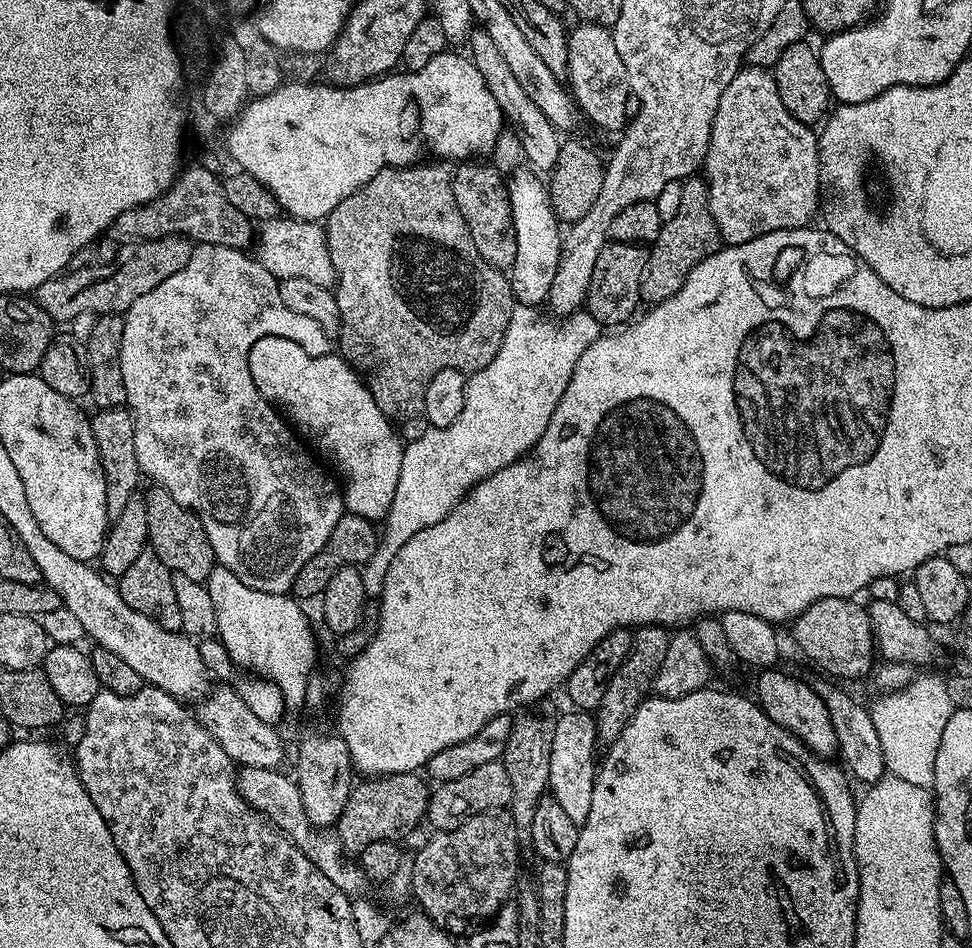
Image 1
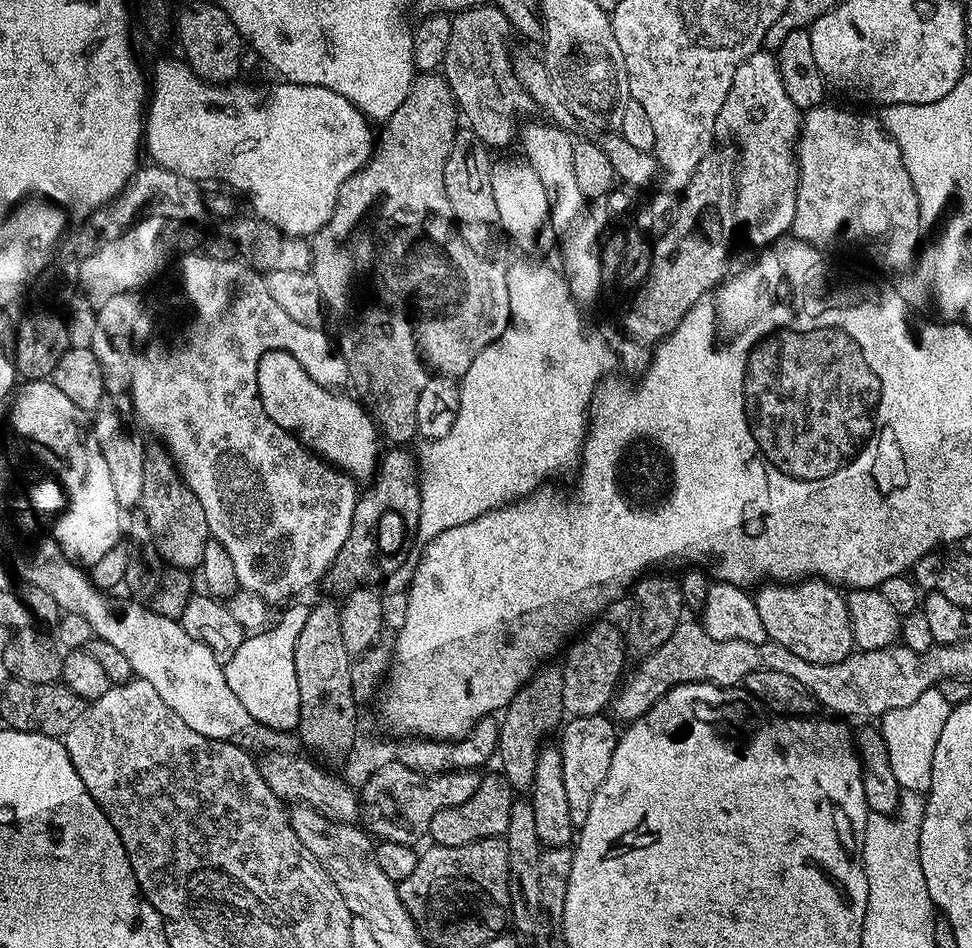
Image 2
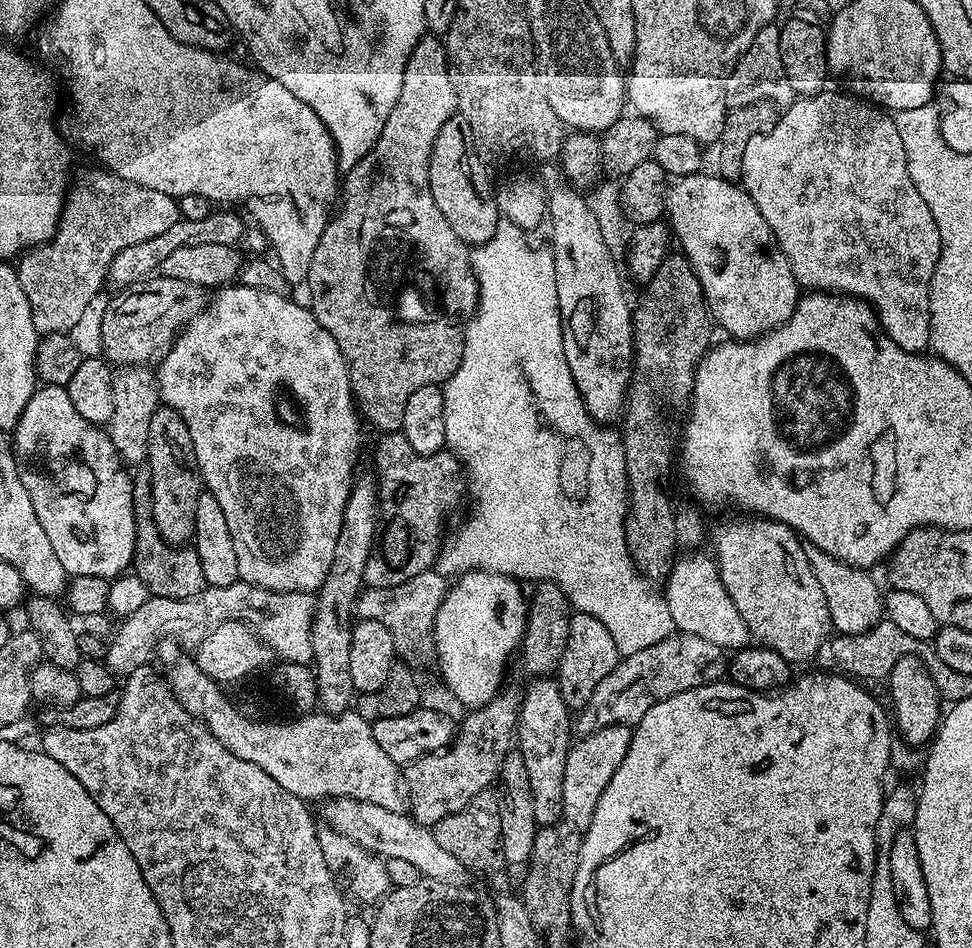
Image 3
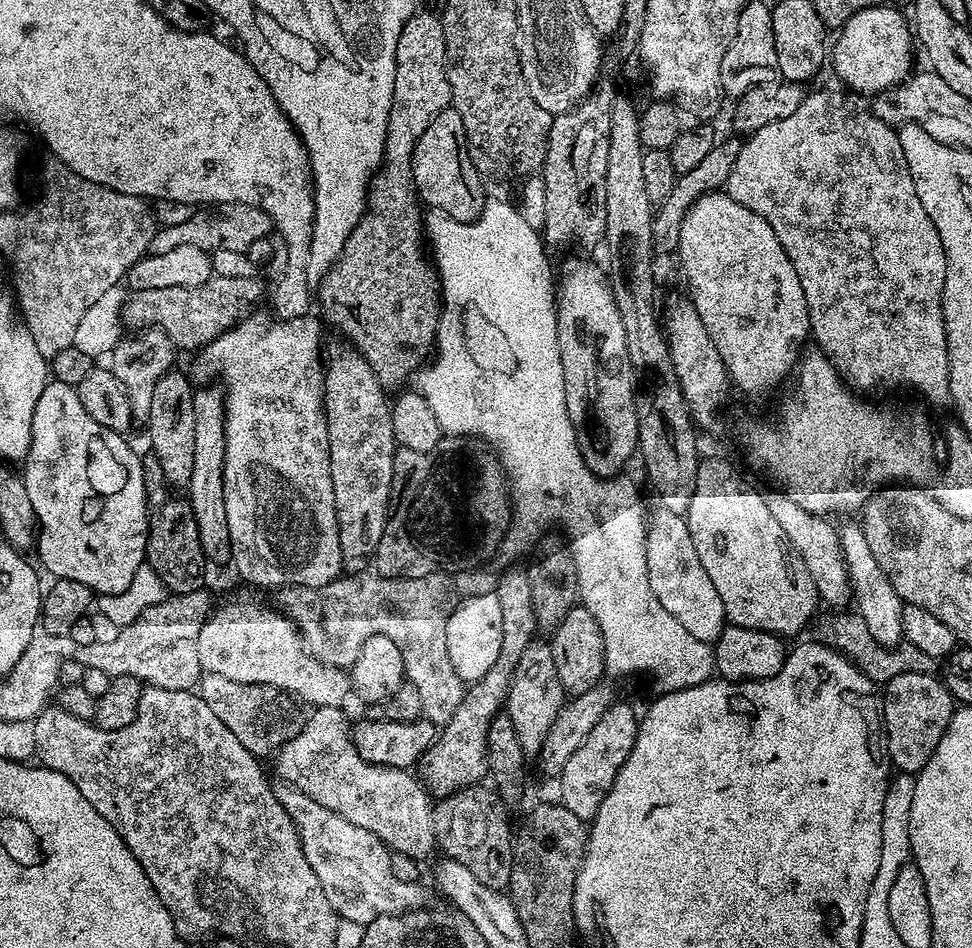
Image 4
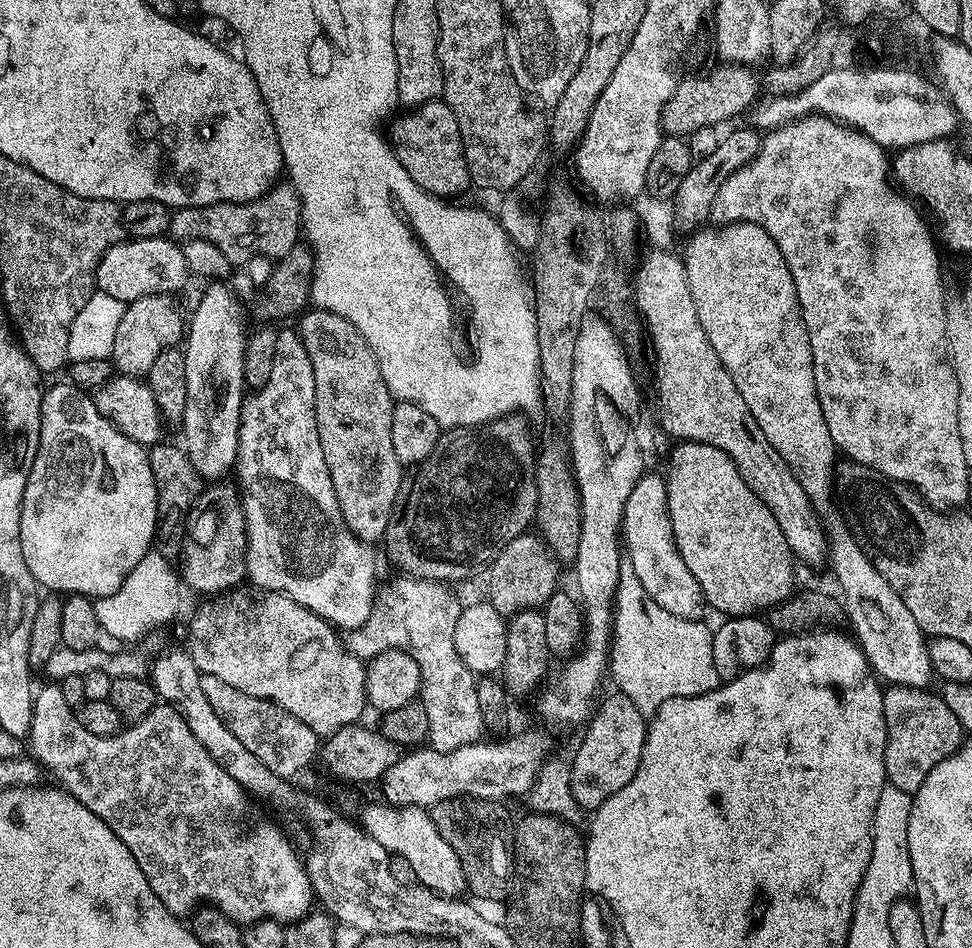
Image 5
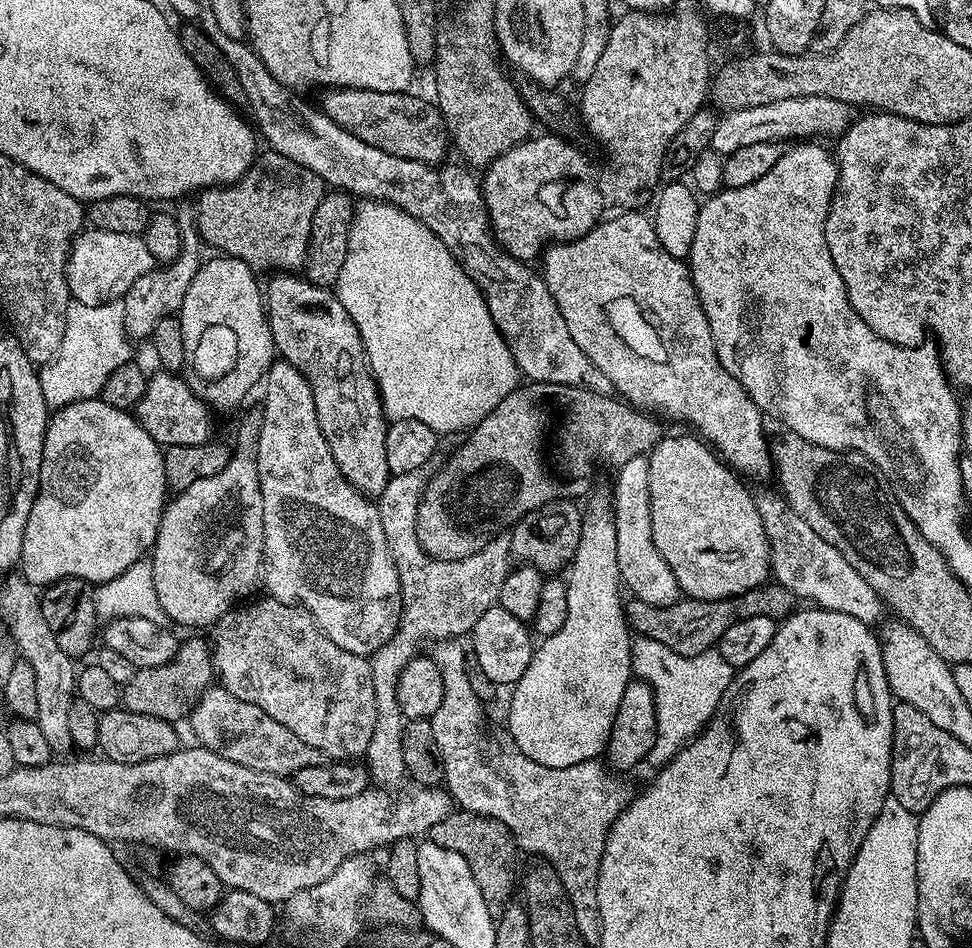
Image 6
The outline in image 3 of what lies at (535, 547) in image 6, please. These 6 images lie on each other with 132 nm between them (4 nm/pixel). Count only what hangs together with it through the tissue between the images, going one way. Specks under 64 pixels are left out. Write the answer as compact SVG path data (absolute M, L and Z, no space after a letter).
M511 682L505 683L494 699L480 708L471 709L468 717L459 721L456 738L447 748L428 752L406 765L406 792L415 819L431 826L442 818L450 818L450 814L466 810L478 794L489 791L497 783L503 760L514 748L521 699L522 688Z

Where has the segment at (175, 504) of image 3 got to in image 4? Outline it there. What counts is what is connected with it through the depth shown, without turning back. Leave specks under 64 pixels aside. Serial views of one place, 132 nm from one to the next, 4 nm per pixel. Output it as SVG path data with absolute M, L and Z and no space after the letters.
M179 370L162 374L158 378L158 386L154 386L154 402L150 402L150 414L146 421L148 432L152 435L151 455L158 458L162 465L162 474L166 474L166 482L176 490L187 489L190 474L194 474L194 402L192 401L193 385L188 385L188 380Z

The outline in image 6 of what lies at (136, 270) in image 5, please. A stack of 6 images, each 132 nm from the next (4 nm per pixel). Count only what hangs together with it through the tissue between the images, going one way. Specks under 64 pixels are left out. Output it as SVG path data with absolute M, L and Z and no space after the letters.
M89 227L81 231L68 249L68 279L69 297L77 304L98 306L111 300L120 300L142 278L142 274L157 267L157 260L146 250L143 235L110 234L110 230L98 230Z

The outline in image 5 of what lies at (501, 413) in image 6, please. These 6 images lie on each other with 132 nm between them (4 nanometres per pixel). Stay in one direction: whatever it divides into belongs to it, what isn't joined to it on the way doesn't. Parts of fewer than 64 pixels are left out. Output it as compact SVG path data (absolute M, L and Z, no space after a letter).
M509 414L491 421L487 426L470 428L450 428L441 431L438 438L438 446L415 469L412 476L412 485L401 487L396 508L392 512L392 520L388 523L386 533L386 544L396 551L396 560L402 567L406 568L411 577L429 580L431 582L450 582L446 580L460 580L463 576L471 574L475 568L483 569L490 564L497 553L501 552L514 538L525 535L530 525L536 518L536 507L538 506L538 486L536 485L536 454L538 451L537 441L532 441L532 432L528 429L528 420L524 414Z

